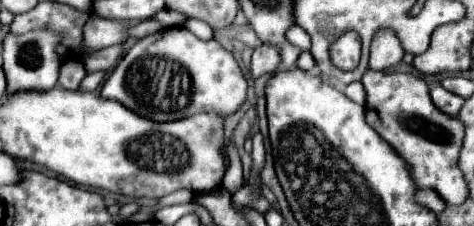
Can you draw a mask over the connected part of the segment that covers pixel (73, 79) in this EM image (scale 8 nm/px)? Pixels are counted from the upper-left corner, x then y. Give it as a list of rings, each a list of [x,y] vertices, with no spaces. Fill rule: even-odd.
[[[68,61],[60,67],[58,85],[64,89],[78,89],[84,75],[86,75],[86,71],[84,71],[84,65],[80,61]]]

